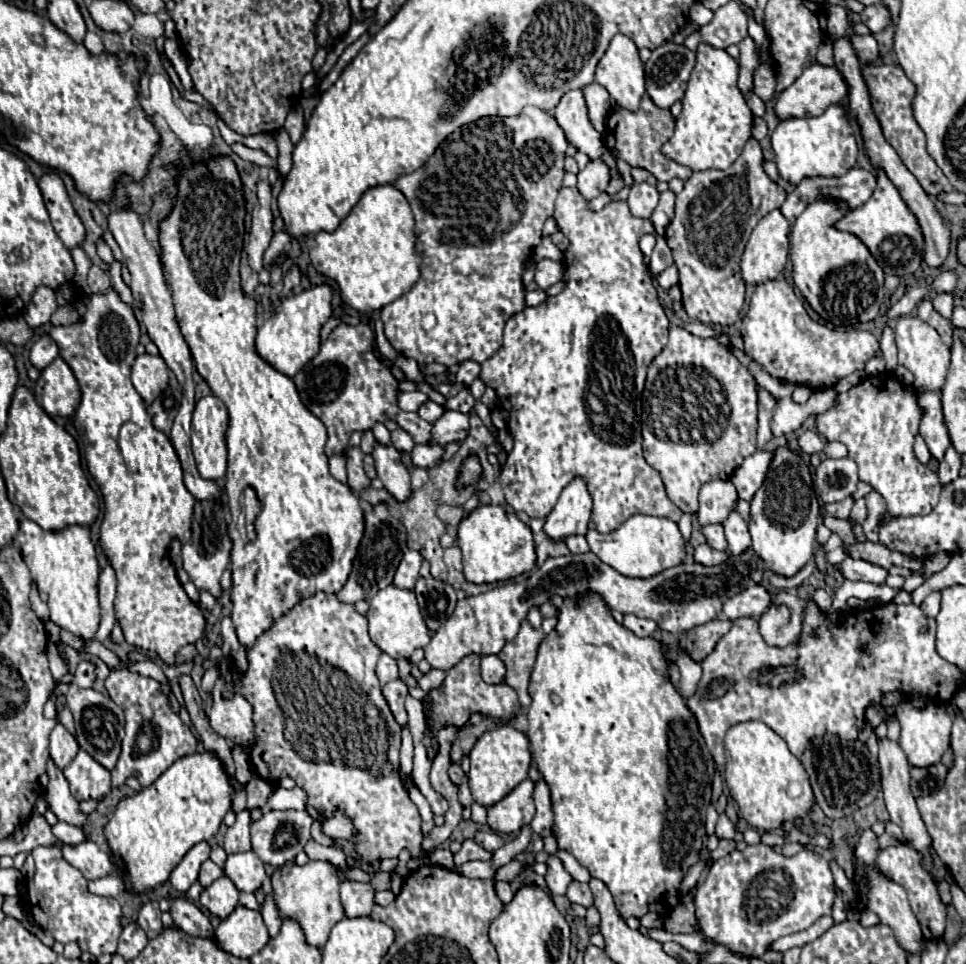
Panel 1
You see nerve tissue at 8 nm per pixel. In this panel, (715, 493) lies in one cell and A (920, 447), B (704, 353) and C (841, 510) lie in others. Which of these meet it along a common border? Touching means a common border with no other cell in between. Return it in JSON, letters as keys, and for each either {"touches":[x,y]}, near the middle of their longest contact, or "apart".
{"A":"apart","B":{"touches":[700,489]},"C":"apart"}

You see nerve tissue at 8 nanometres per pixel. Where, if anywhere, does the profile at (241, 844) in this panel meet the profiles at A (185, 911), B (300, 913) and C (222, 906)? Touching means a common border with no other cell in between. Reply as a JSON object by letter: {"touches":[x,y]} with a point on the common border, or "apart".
{"A":"apart","B":"apart","C":"apart"}

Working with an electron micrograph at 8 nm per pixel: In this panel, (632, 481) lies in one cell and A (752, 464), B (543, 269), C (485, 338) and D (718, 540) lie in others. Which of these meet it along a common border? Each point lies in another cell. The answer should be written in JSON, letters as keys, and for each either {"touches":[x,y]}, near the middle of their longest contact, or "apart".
{"A":"apart","B":{"touches":[563,269]},"C":{"touches":[502,334]},"D":"apart"}

